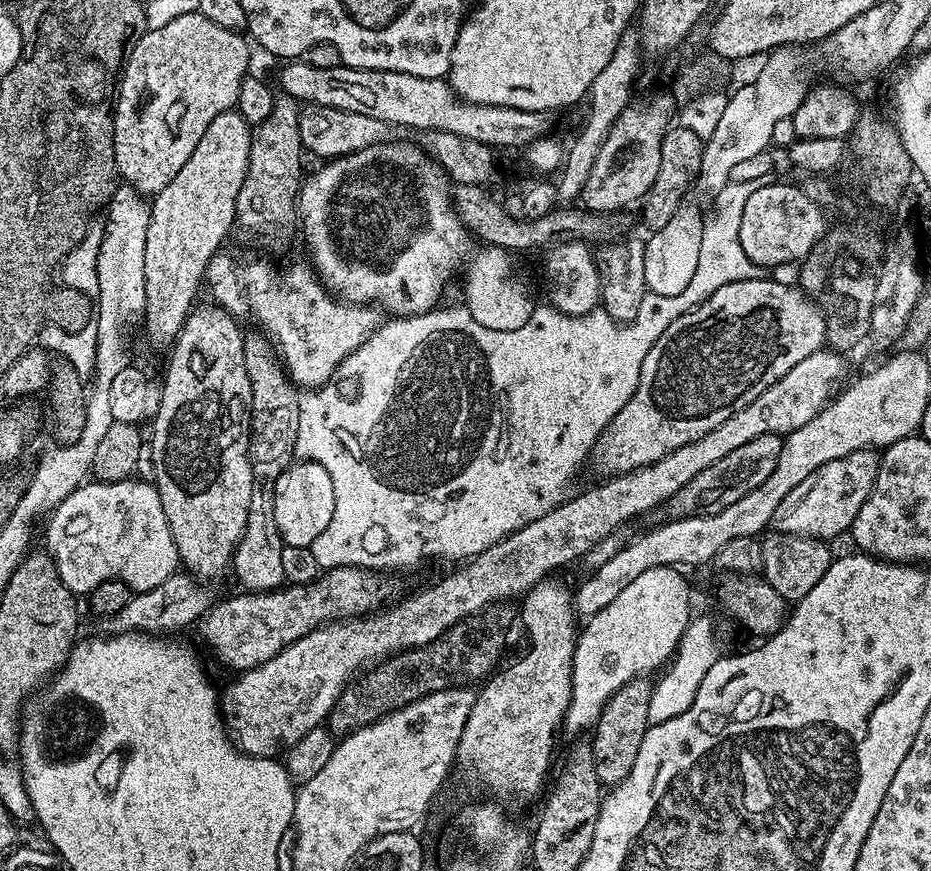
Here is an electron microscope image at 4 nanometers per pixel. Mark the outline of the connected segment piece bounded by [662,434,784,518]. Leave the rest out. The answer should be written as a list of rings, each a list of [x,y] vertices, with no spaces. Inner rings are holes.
[[[762,434],[762,438],[754,438],[754,442],[746,442],[746,446],[738,446],[731,454],[726,454],[714,466],[706,466],[698,478],[690,478],[678,494],[674,494],[663,505],[662,512],[668,518],[679,518],[682,516],[705,516],[706,514],[718,514],[726,510],[726,506],[734,506],[738,498],[746,498],[750,490],[758,490],[774,474],[778,466],[778,456],[782,454],[783,439],[774,434]]]

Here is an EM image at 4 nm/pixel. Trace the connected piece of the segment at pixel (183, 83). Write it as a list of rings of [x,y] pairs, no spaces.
[[[196,11],[174,18],[158,29],[145,30],[131,45],[122,65],[118,95],[114,100],[114,156],[121,177],[133,189],[141,194],[160,193],[172,181],[174,174],[186,166],[186,158],[190,158],[190,154],[194,154],[194,146],[202,142],[206,126],[210,126],[218,114],[237,107],[243,80],[250,72],[249,41],[242,37],[239,31],[226,29]]]

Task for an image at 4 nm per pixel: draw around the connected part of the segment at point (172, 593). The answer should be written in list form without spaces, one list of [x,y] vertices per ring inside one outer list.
[[[177,572],[161,585],[148,591],[135,593],[131,601],[107,621],[109,633],[142,632],[149,635],[174,634],[192,623],[197,623],[211,607],[212,597],[195,577],[186,572]]]

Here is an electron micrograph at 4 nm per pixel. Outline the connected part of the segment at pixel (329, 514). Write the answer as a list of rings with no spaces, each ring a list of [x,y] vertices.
[[[301,459],[299,462],[293,462],[276,479],[274,520],[278,522],[280,537],[284,539],[289,549],[311,549],[314,541],[322,534],[322,530],[330,526],[330,518],[334,518],[335,505],[334,482],[330,474],[326,474],[323,466],[317,464],[315,460]]]

